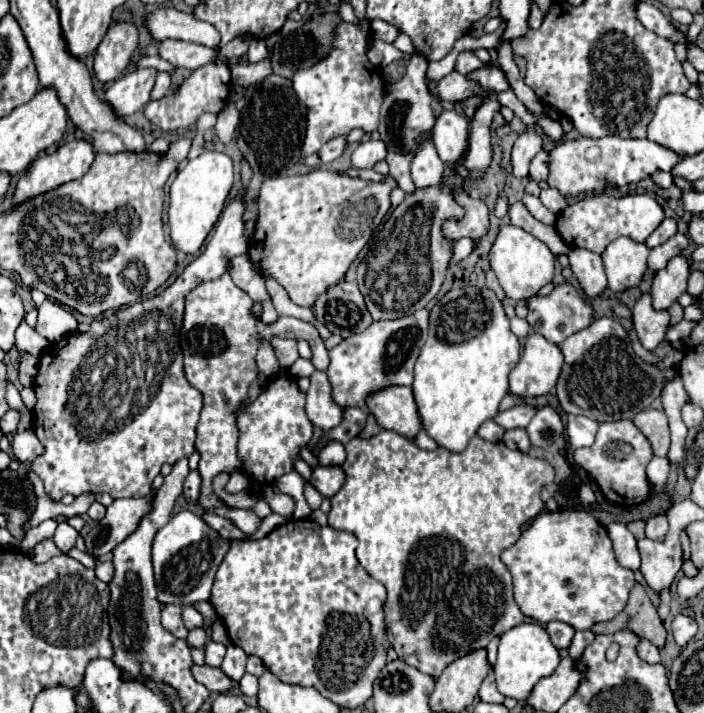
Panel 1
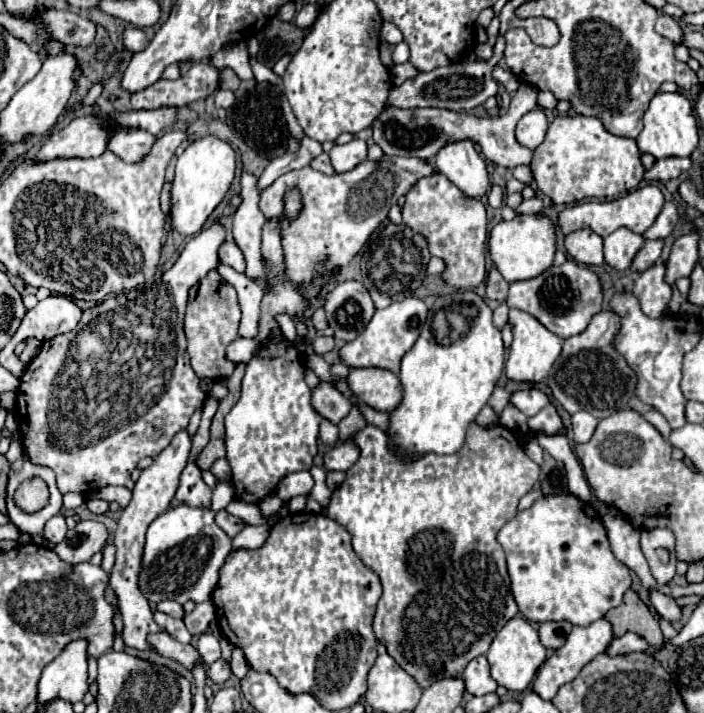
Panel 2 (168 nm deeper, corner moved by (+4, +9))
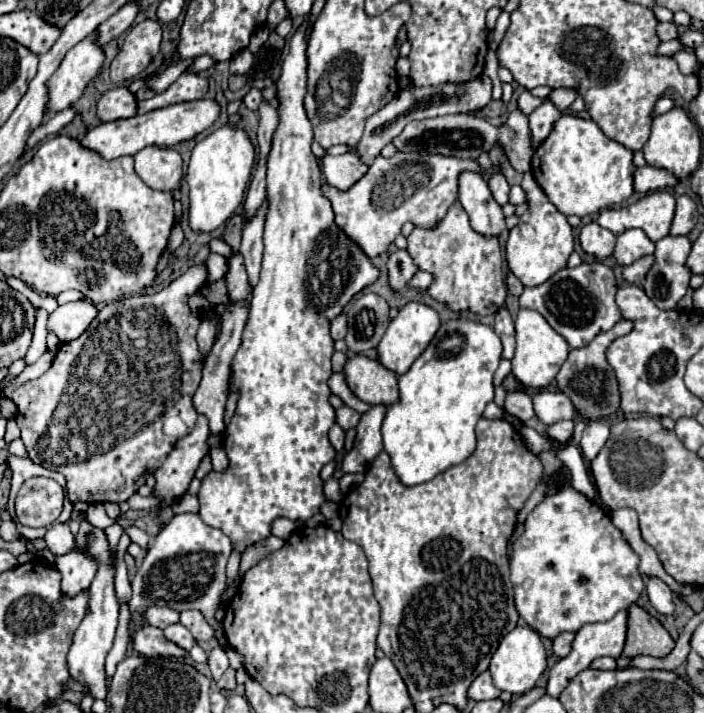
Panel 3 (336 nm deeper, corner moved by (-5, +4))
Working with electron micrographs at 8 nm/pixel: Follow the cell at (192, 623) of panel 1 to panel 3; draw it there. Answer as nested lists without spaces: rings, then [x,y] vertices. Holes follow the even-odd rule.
[[[153,606],[153,608],[147,608],[143,612],[143,620],[149,624],[149,626],[155,626],[155,628],[167,628],[169,624],[175,624],[179,622],[179,614],[171,608],[161,608],[161,606]]]

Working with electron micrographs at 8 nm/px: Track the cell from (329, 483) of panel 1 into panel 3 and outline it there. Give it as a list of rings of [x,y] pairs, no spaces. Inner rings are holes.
[[[377,404],[361,414],[361,420],[357,426],[355,446],[351,452],[347,452],[347,456],[343,458],[343,464],[341,464],[345,474],[367,472],[373,458],[383,450],[381,424],[383,424],[385,412],[387,412],[387,406]]]

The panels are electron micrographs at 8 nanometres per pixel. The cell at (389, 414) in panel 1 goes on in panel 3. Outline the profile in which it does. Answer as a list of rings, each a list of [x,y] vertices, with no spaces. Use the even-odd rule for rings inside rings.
[[[363,354],[347,358],[343,374],[351,392],[371,406],[391,404],[399,396],[397,374],[385,368],[377,358]]]

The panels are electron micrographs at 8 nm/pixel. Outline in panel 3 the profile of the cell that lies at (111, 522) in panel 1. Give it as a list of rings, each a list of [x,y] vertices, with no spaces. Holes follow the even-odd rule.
[[[75,548],[63,556],[57,556],[55,568],[61,572],[63,596],[77,596],[79,592],[87,590],[97,572],[95,560],[87,552]]]

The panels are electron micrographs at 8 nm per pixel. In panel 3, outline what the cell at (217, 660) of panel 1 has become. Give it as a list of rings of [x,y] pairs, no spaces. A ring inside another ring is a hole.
[[[219,646],[211,650],[207,662],[209,662],[209,668],[211,668],[211,674],[213,674],[213,680],[215,680],[215,682],[217,682],[217,680],[221,678],[221,674],[229,668],[229,658],[227,658],[225,650],[219,648]]]

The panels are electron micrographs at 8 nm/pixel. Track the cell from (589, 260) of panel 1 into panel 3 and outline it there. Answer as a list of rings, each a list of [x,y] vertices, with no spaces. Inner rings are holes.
[[[589,222],[587,226],[583,226],[579,236],[583,250],[599,260],[605,260],[607,256],[613,254],[615,238],[617,236],[613,232],[609,232],[607,228],[601,228],[597,222]]]

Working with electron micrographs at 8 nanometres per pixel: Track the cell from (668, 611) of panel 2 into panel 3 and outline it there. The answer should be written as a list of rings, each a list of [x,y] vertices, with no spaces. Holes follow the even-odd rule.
[[[649,578],[647,582],[647,594],[649,594],[649,600],[653,604],[653,608],[661,614],[673,614],[675,610],[675,604],[673,604],[673,592],[671,588],[661,580],[661,578]]]

